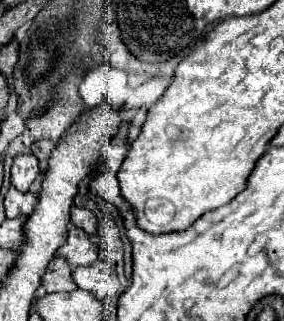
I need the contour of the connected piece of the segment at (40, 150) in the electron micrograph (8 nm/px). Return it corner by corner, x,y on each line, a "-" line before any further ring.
35,141
31,145
31,153
39,159
39,167
41,167
41,173
47,171
47,159
51,155
51,151
55,149
55,143
53,141

